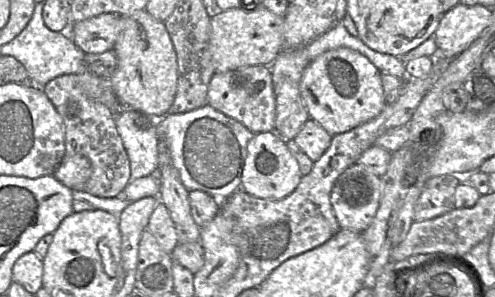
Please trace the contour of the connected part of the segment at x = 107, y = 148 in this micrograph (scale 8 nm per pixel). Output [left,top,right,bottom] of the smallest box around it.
[43,75,130,198]

